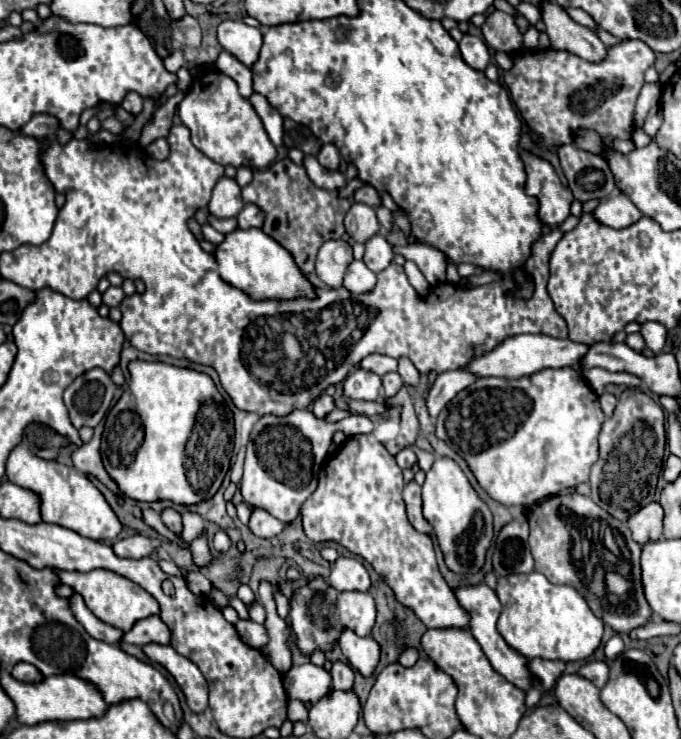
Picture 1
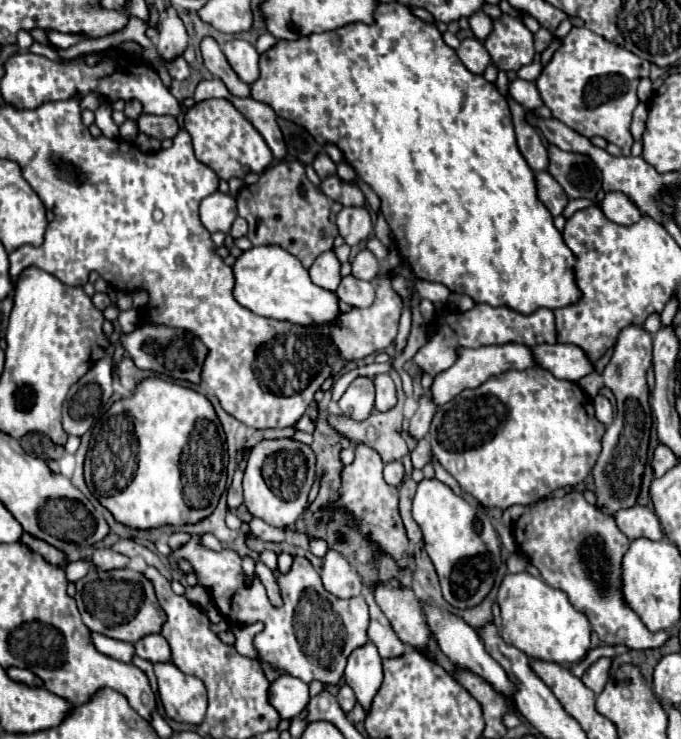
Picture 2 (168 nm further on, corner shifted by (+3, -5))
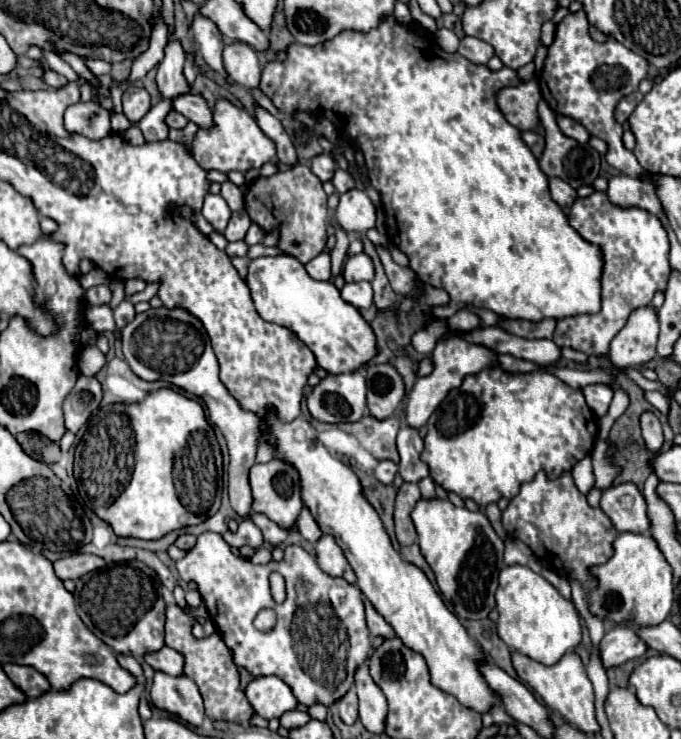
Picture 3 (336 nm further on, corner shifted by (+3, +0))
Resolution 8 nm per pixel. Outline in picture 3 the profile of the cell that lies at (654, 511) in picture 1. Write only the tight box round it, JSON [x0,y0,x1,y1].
[601,483,649,533]

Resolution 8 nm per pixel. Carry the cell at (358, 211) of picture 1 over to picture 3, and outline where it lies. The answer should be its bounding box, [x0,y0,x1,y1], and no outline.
[337,189,375,233]

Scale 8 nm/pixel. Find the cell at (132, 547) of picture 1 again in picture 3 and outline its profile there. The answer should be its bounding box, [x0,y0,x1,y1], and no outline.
[53,553,105,581]

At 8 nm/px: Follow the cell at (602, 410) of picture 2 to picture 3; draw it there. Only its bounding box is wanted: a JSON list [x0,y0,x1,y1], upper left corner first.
[581,385,613,417]

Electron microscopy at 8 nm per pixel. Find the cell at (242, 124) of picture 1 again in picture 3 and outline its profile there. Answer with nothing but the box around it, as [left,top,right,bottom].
[193,99,275,171]

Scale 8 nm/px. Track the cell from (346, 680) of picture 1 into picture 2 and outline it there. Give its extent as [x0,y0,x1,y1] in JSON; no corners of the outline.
[337,684,355,712]

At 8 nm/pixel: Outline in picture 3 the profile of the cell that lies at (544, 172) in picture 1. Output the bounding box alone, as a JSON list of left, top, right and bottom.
[549,177,577,209]

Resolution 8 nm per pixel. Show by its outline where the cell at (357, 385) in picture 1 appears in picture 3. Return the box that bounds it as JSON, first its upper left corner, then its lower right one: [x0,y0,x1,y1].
[307,371,365,423]

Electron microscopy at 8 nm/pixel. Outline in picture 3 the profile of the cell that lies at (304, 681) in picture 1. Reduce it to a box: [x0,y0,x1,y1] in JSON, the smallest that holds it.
[245,677,297,719]

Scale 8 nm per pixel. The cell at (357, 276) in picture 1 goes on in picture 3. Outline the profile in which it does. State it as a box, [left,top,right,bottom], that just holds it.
[341,281,373,309]

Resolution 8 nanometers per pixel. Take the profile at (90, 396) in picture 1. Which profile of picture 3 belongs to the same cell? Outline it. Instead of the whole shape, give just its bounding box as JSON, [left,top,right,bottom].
[63,375,103,433]

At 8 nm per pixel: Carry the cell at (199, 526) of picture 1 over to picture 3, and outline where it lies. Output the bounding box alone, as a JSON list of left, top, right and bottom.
[177,533,371,707]

